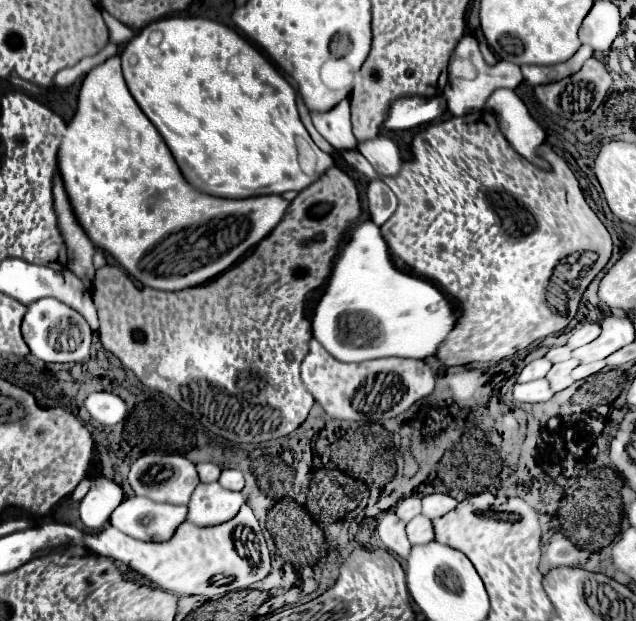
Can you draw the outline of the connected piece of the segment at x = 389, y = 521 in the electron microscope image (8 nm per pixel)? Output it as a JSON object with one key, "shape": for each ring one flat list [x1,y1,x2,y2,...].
{"shape":[[384,513,378,521,378,527,376,527,376,533,378,537,382,539,382,543,396,555,400,557,408,557,410,555,410,543,406,539,406,531,404,531,404,523,392,513]]}

